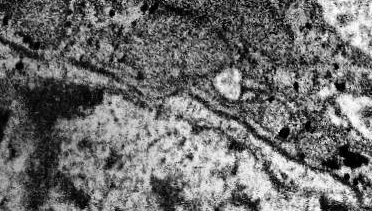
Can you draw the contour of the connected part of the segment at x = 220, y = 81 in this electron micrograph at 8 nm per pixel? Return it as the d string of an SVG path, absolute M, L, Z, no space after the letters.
M227 65L221 71L215 73L213 77L213 87L215 91L229 103L237 103L241 93L243 93L243 69L237 65Z

